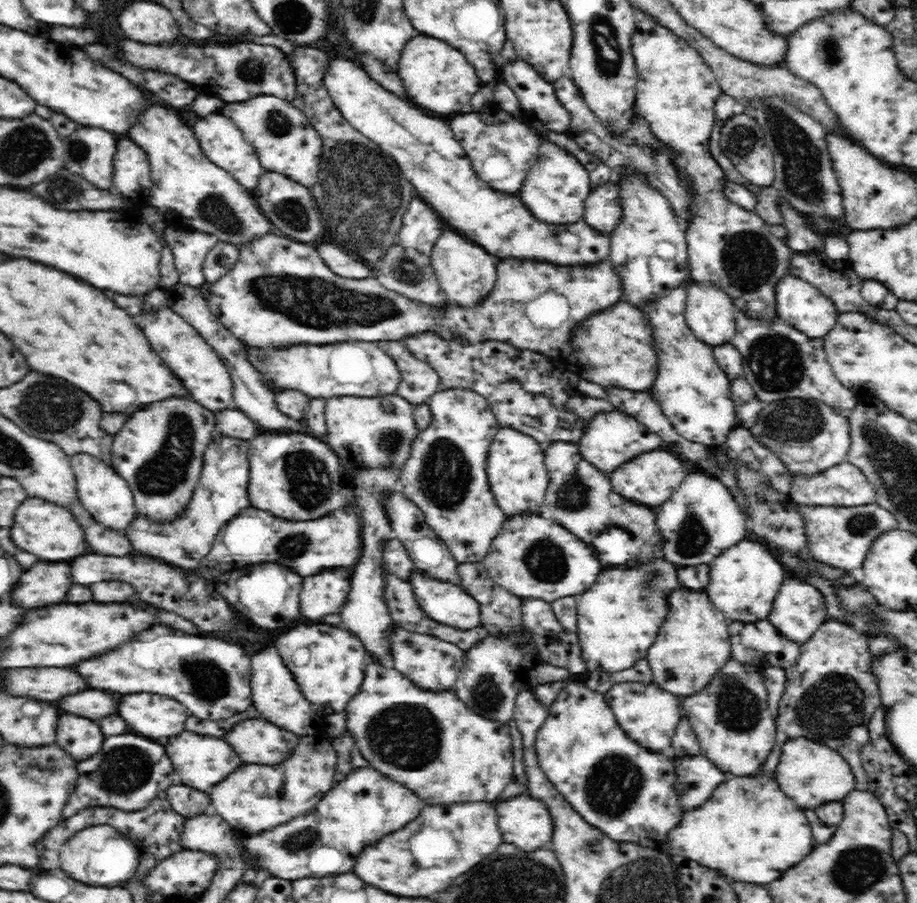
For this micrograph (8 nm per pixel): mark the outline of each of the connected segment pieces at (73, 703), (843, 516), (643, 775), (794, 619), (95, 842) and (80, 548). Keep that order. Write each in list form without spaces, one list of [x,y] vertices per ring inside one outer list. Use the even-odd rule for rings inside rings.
[[[88,690],[88,692],[76,694],[72,698],[62,698],[60,708],[68,710],[72,714],[80,714],[84,718],[100,720],[100,718],[106,718],[106,716],[118,714],[120,700],[116,696],[112,696],[110,692]]]
[[[878,502],[846,508],[802,506],[801,510],[806,511],[807,533],[810,534],[811,549],[814,550],[815,557],[822,562],[830,562],[832,566],[842,566],[848,571],[863,566],[871,552],[871,546],[881,534],[899,528],[895,514]]]
[[[572,679],[564,683],[534,736],[534,749],[542,773],[558,788],[574,810],[610,838],[662,848],[668,832],[682,824],[685,810],[677,791],[678,759],[642,746],[620,726],[605,694]]]
[[[788,580],[780,588],[768,620],[782,634],[801,645],[820,624],[832,620],[832,616],[829,616],[826,598],[818,588],[802,580]]]
[[[90,826],[80,830],[74,838],[64,844],[60,854],[62,868],[80,882],[92,882],[92,886],[118,886],[120,882],[136,874],[141,852],[127,836],[120,838],[120,832],[114,826]]]
[[[27,496],[20,502],[20,508],[14,514],[10,538],[20,550],[36,554],[44,560],[68,560],[84,552],[84,546],[88,546],[84,530],[66,508],[38,497]]]

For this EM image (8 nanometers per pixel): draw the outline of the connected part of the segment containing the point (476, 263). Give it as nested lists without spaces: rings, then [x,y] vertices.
[[[442,232],[432,248],[431,265],[438,279],[441,292],[446,294],[446,300],[456,302],[458,306],[475,306],[492,290],[492,284],[496,278],[496,262],[484,254],[478,246],[472,242],[466,242],[458,234],[452,232]]]

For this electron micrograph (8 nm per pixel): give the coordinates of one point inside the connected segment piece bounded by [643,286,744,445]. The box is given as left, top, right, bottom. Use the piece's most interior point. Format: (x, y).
(695, 392)

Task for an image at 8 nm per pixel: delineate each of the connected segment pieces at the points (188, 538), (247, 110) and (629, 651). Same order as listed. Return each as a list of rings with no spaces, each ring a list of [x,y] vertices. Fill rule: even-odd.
[[[214,433],[204,446],[203,466],[198,484],[191,498],[186,516],[180,517],[174,525],[152,526],[148,521],[137,518],[132,532],[126,534],[133,548],[142,554],[162,558],[164,562],[180,568],[196,568],[212,548],[214,536],[238,512],[251,506],[248,492],[252,463],[249,461],[252,438],[240,438],[239,435]]]
[[[264,95],[244,102],[226,102],[220,113],[236,122],[265,170],[278,170],[308,187],[313,187],[318,182],[324,156],[323,135],[312,126],[307,114],[293,101]]]
[[[652,562],[648,566],[642,566],[640,570],[622,570],[622,567],[612,570],[602,570],[594,582],[577,597],[578,626],[577,633],[582,645],[582,656],[589,671],[604,670],[604,672],[618,672],[624,668],[632,668],[637,660],[644,659],[650,644],[660,626],[660,622],[666,616],[665,595],[681,588],[676,580],[676,574],[668,562]]]

